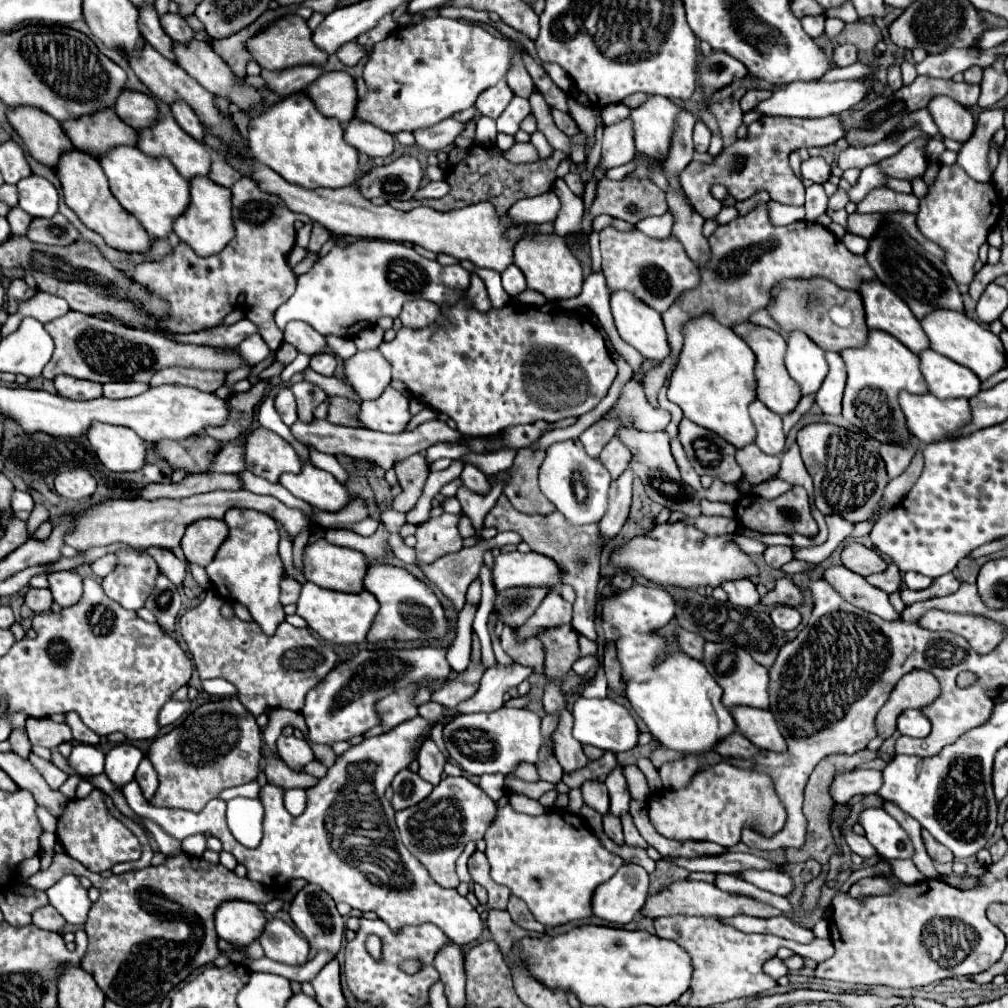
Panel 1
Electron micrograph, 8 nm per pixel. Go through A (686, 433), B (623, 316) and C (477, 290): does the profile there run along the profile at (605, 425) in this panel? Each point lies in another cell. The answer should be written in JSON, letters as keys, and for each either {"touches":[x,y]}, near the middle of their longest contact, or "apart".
{"A":"apart","B":"apart","C":"apart"}

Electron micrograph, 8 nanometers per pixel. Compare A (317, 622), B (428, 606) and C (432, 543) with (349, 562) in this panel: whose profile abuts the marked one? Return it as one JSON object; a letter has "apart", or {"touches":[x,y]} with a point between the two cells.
{"A":{"touches":[334,589]},"B":{"touches":[365,575]},"C":"apart"}

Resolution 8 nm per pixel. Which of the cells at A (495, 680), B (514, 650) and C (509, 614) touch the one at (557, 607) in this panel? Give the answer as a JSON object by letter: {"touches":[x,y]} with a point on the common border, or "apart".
{"A":"apart","B":{"touches":[524,636]},"C":{"touches":[536,608]}}

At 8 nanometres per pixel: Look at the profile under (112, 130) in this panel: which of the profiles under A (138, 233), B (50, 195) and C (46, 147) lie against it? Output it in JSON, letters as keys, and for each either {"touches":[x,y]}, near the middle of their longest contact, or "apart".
{"A":{"touches":[86,153]},"B":"apart","C":{"touches":[67,136]}}

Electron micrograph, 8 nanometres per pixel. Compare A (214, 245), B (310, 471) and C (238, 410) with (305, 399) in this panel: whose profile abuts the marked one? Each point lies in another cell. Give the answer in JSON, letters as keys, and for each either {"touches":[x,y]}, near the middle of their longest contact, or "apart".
{"A":"apart","B":"apart","C":"apart"}

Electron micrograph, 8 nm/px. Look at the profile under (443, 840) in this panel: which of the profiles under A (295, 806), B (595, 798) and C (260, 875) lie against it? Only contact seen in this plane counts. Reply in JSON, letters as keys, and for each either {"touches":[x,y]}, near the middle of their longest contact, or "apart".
{"A":"apart","B":"apart","C":{"touches":[416,857]}}

